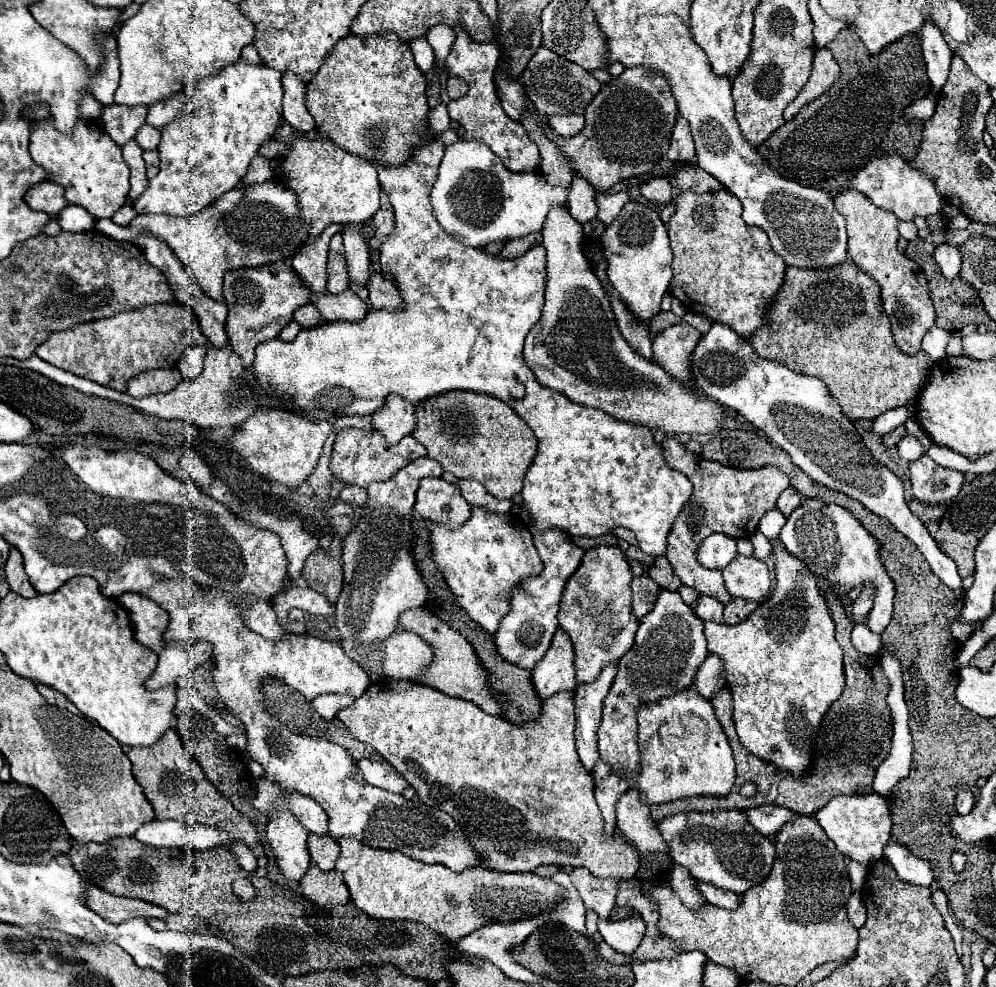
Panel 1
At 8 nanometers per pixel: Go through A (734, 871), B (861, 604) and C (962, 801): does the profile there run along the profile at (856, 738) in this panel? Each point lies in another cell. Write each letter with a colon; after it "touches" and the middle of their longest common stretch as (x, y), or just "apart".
A: touches (702, 811)
B: touches (848, 615)
C: apart

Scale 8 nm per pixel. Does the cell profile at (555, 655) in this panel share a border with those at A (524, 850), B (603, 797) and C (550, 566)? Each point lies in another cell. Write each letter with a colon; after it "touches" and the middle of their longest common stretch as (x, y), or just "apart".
A: touches (557, 692)
B: apart
C: touches (547, 649)

